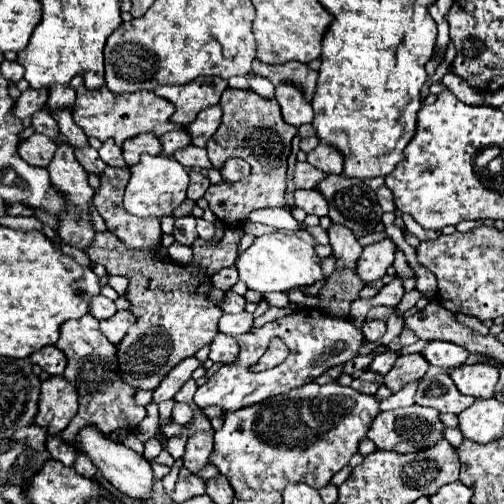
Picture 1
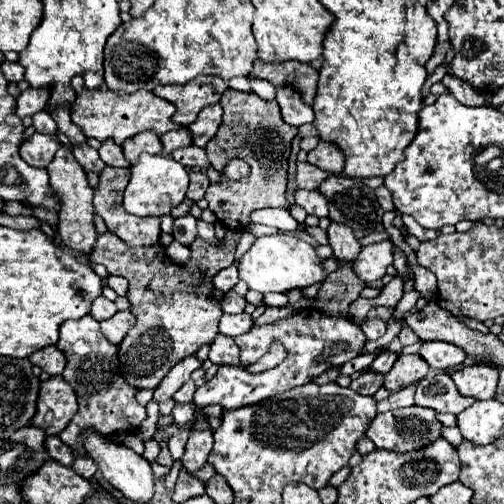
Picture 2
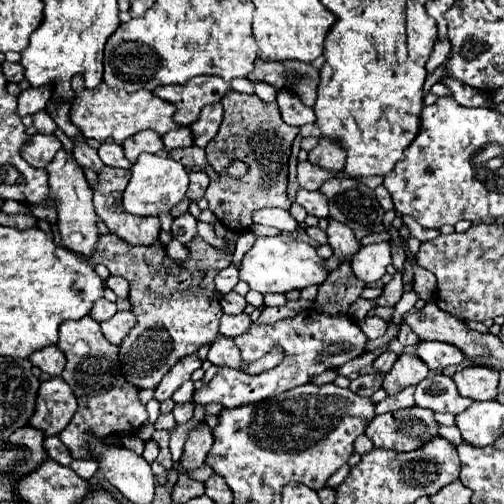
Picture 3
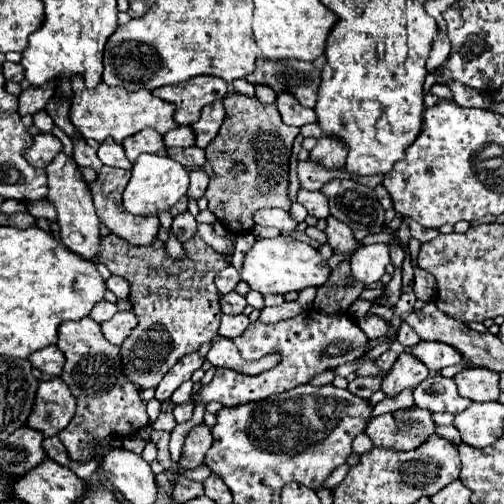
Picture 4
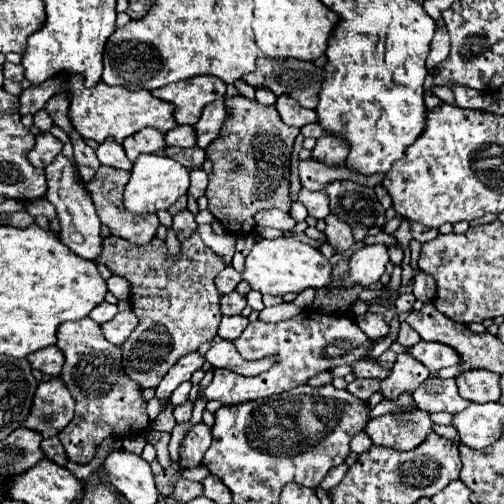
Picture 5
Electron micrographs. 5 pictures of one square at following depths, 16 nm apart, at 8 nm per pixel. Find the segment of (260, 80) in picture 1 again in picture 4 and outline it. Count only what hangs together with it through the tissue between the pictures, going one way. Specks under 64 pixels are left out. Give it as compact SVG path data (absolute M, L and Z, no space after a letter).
M254 84L256 88L256 96L264 102L264 104L270 104L276 100L276 92L268 86L268 84Z

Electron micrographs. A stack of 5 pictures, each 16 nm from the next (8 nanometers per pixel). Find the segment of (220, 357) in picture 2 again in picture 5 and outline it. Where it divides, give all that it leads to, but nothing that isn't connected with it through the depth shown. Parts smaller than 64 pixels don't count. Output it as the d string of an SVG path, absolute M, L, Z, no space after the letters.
M214 340L212 348L208 350L206 354L206 360L216 366L216 368L228 368L228 370L234 370L234 372L240 372L244 376L252 376L252 374L260 374L264 372L266 368L260 364L252 364L252 362L246 362L238 352L236 352L236 346L232 340Z

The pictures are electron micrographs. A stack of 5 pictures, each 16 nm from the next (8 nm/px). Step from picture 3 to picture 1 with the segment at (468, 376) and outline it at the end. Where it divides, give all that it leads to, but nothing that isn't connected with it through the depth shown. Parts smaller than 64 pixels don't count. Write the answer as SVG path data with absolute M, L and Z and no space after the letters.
M462 364L452 368L450 378L462 394L474 398L492 398L498 382L498 368L490 364Z

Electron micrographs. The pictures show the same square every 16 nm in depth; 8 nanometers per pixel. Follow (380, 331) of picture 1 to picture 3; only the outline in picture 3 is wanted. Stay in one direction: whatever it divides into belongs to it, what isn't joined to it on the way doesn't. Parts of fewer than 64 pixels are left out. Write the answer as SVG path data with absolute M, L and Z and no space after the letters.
M364 318L364 320L360 322L360 328L362 328L362 332L366 334L368 340L376 340L376 338L384 336L388 324L386 324L382 318Z

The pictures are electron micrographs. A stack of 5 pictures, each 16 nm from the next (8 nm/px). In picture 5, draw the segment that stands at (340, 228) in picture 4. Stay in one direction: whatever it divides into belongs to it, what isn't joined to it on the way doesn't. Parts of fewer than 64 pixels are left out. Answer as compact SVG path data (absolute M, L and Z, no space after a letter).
M334 214L326 216L326 230L324 230L324 234L328 238L328 244L332 248L336 248L336 252L346 252L346 250L350 250L356 244L350 226L346 222L338 220Z

